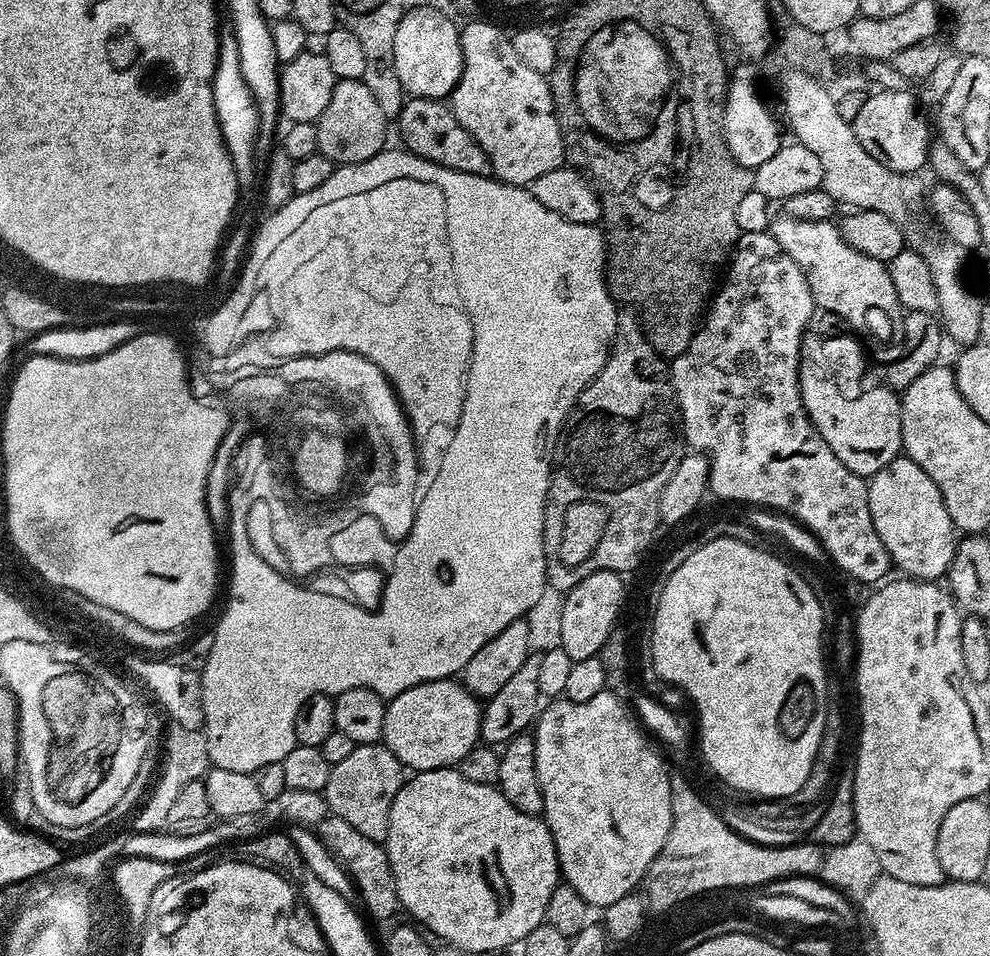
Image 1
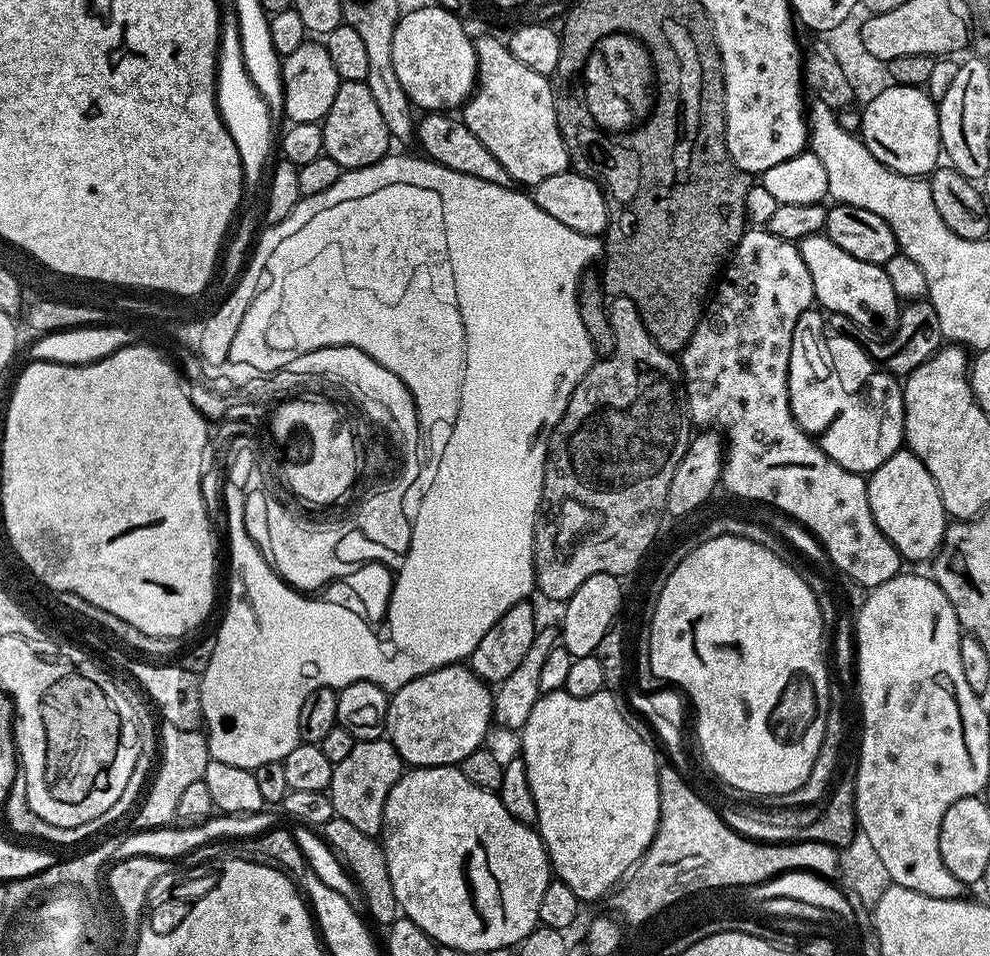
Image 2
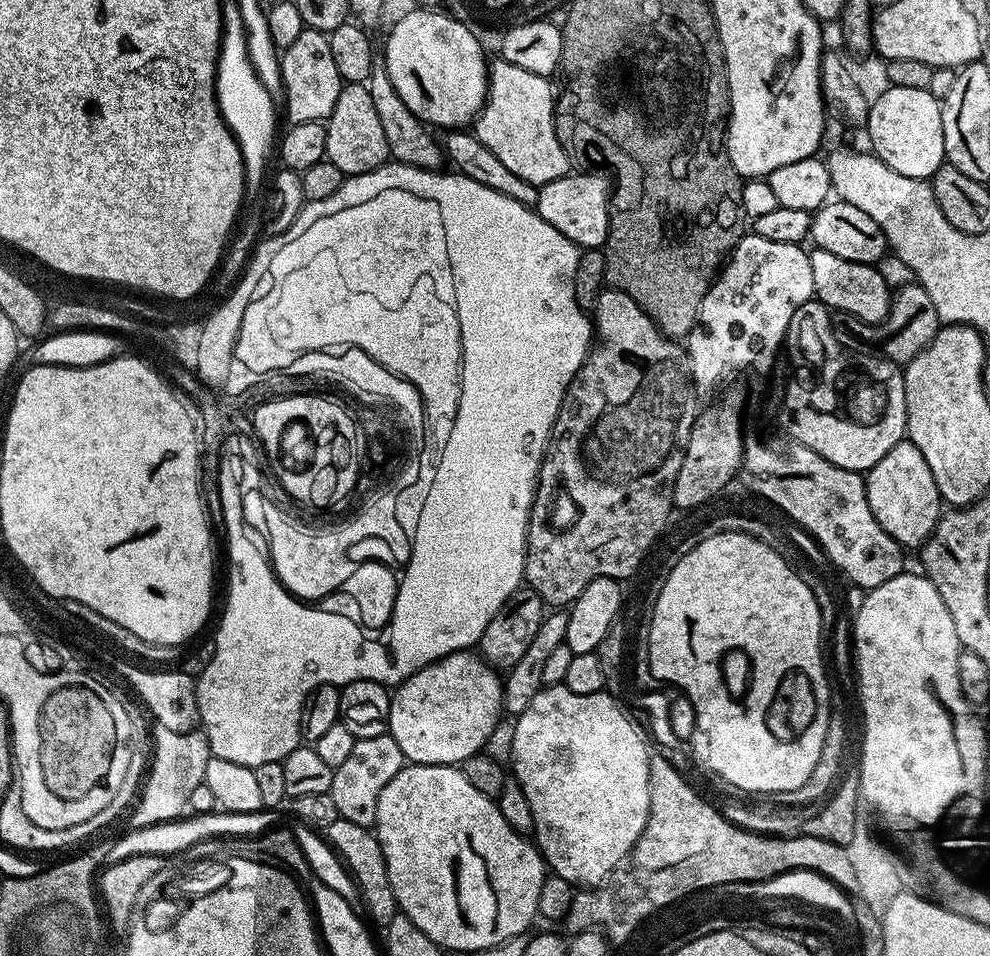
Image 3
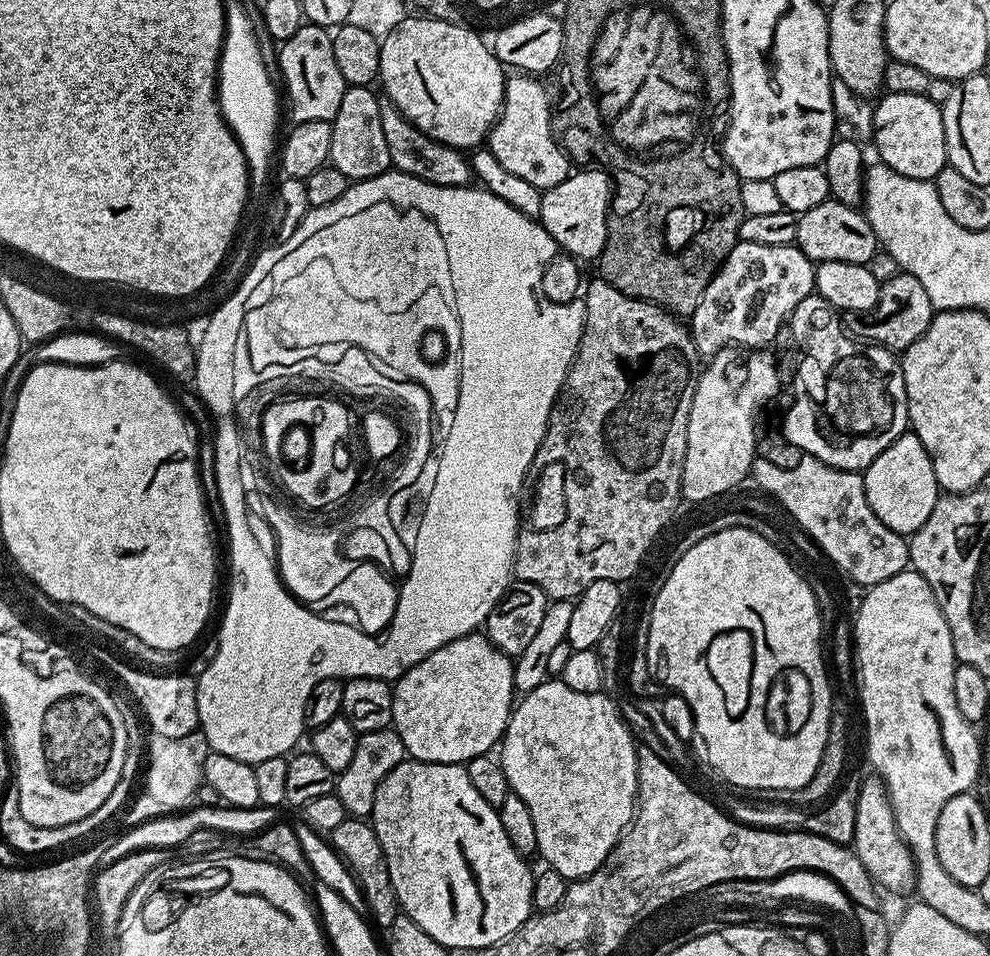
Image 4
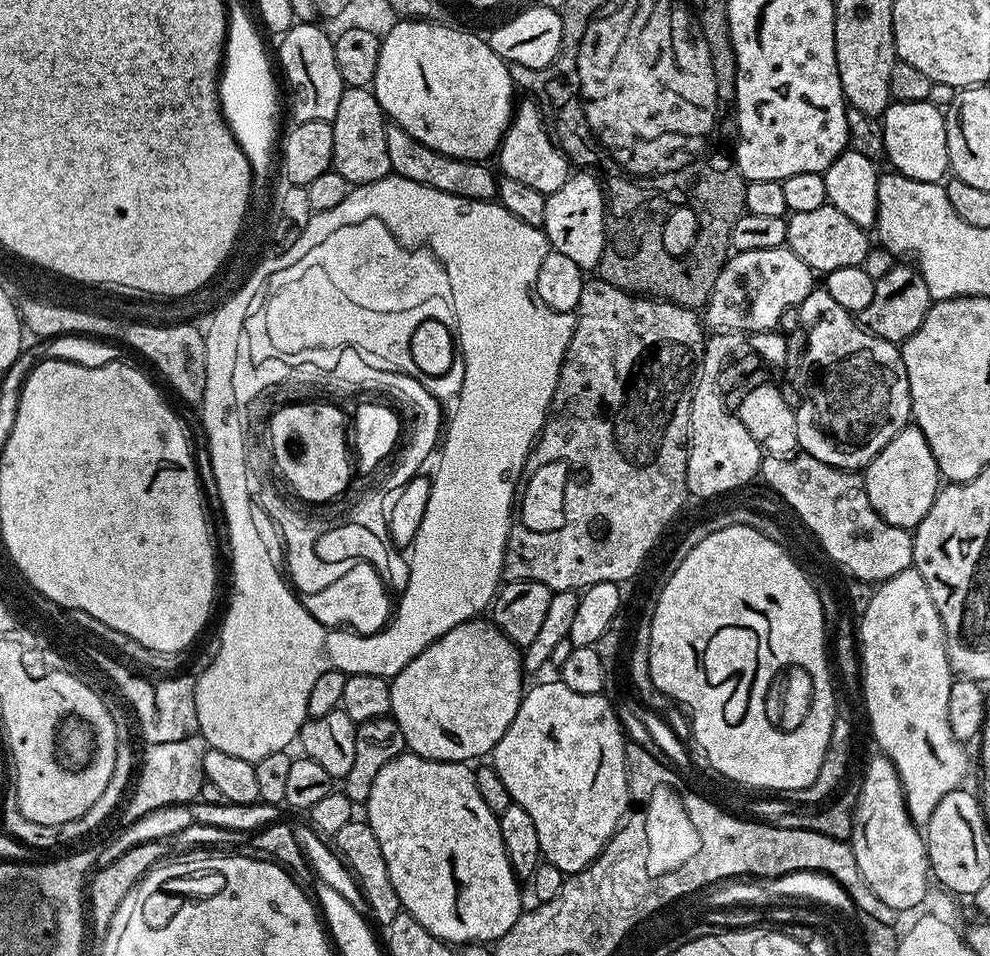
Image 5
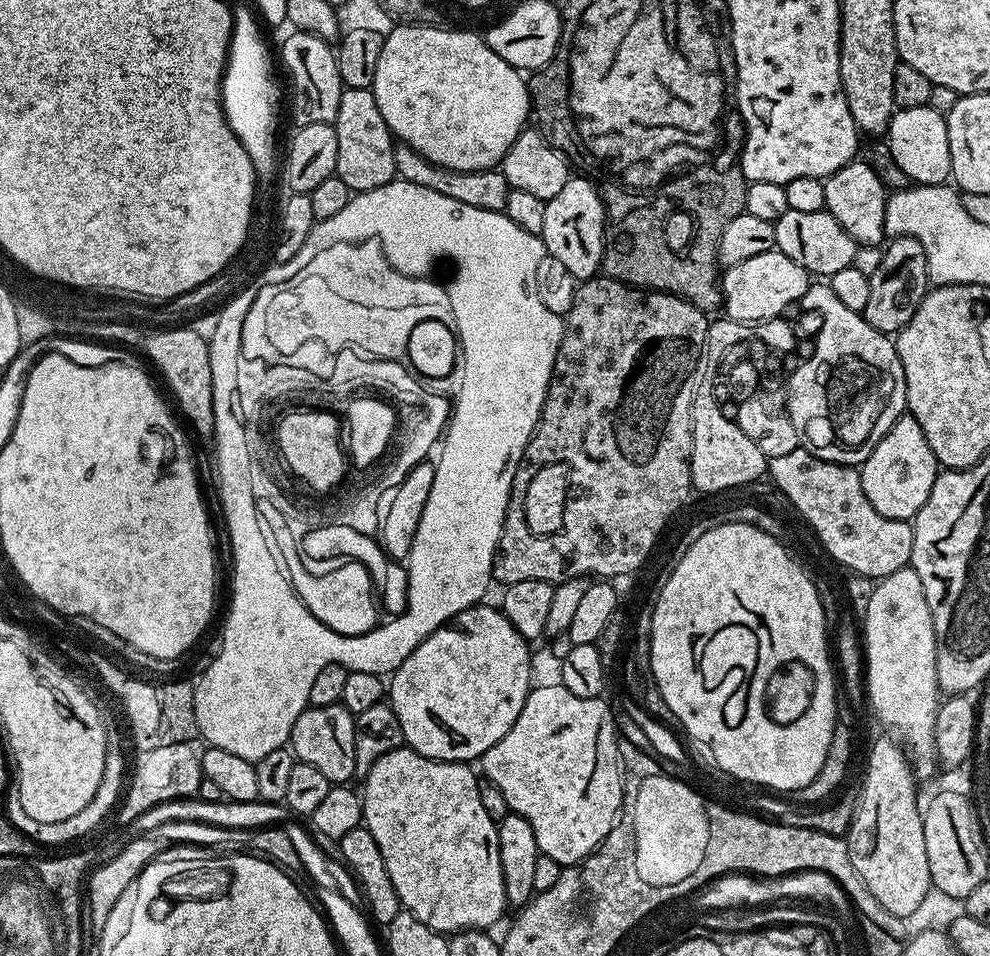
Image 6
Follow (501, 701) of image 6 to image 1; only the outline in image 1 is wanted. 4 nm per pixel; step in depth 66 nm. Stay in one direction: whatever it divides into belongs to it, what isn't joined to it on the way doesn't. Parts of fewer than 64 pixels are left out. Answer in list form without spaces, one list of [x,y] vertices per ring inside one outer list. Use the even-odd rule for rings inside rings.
[[[455,679],[422,682],[402,690],[387,701],[382,743],[400,760],[405,769],[429,772],[435,768],[451,768],[480,740],[482,704]]]

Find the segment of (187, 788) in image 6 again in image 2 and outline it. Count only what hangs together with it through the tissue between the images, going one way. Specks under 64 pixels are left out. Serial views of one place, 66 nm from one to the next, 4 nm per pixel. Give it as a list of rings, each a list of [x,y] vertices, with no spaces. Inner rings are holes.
[[[161,723],[158,728],[158,767],[135,813],[135,827],[143,830],[171,825],[176,818],[180,795],[194,782],[204,779],[209,759],[208,738],[203,731],[178,730],[178,726]]]

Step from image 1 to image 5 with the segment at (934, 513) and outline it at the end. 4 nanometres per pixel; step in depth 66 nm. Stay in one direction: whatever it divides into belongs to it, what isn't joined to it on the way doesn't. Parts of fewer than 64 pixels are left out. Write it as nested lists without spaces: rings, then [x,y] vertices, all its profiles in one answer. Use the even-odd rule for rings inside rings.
[[[906,426],[871,460],[863,469],[866,494],[870,498],[870,506],[886,522],[899,528],[914,530],[926,518],[937,492],[942,487],[942,477],[934,462],[934,454],[930,454],[930,446],[915,426]]]

